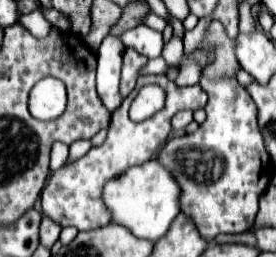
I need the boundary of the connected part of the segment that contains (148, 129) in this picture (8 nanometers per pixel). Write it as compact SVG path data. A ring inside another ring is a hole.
M141 75L137 79L135 89L129 93L129 97L119 105L119 109L115 109L115 113L111 115L111 123L109 123L109 131L107 131L107 139L103 145L89 149L81 159L77 159L75 163L57 169L51 173L49 183L45 185L43 193L41 193L41 207L43 207L43 215L51 217L53 221L57 221L59 225L67 227L73 225L79 231L91 231L91 229L99 229L103 225L109 223L109 211L103 205L101 199L101 191L103 185L113 179L119 177L123 171L127 171L133 165L141 165L145 161L149 161L167 141L169 133L171 133L171 117L181 111L181 109L203 109L207 105L207 93L203 91L201 85L191 85L191 87L177 87L173 81L169 81L165 75ZM155 83L165 91L165 107L151 115L149 119L141 121L141 123L133 123L129 119L129 105L135 99L137 91L143 85Z

